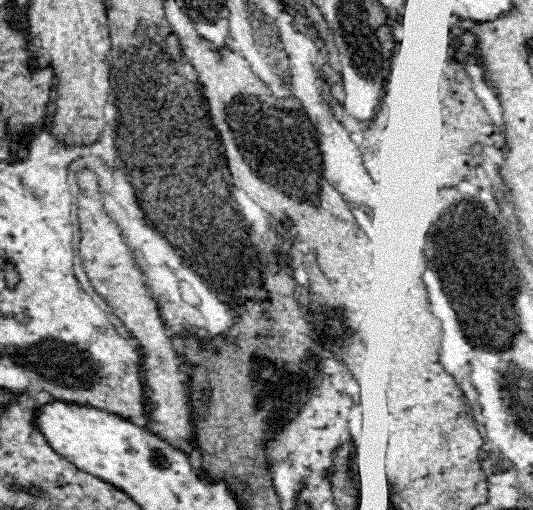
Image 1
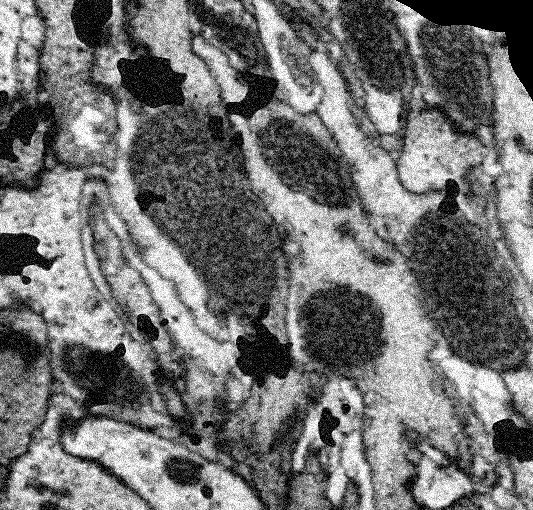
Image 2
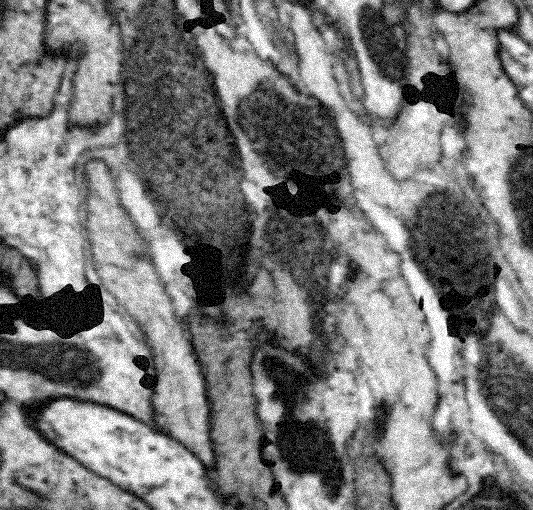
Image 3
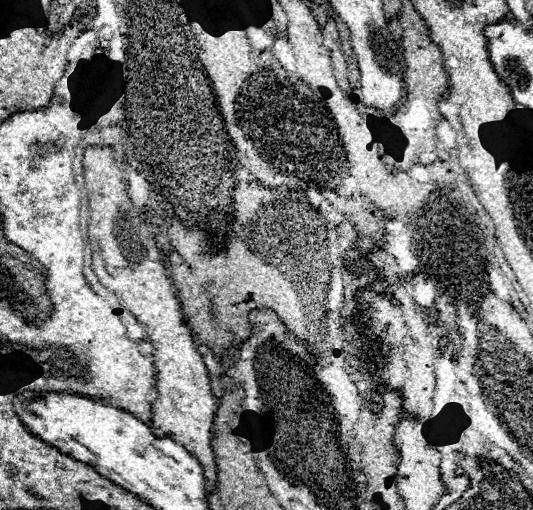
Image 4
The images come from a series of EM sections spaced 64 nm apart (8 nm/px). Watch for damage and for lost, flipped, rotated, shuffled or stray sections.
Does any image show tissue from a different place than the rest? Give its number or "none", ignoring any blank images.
none

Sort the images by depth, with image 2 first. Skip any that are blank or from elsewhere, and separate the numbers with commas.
2, 1, 3, 4

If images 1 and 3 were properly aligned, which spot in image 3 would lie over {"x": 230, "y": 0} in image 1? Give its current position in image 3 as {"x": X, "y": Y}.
{"x": 247, "y": 3}

